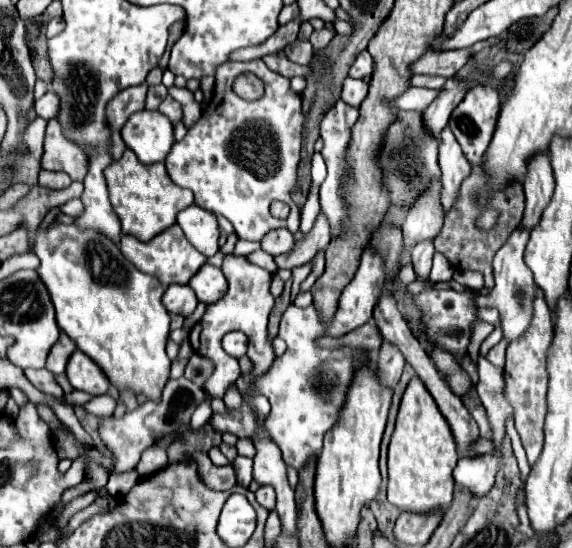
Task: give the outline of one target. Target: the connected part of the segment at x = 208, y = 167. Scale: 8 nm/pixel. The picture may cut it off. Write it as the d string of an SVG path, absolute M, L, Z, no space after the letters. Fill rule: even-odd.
M250 60L250 62L228 62L220 66L220 72L216 72L216 88L214 98L204 110L202 118L188 130L184 140L174 142L170 154L166 156L166 168L174 184L188 188L194 192L196 204L222 214L228 218L242 240L250 242L262 242L262 238L276 228L290 228L300 230L300 206L290 198L290 190L296 184L296 168L300 162L300 146L302 146L302 102L300 98L290 90L290 80L272 72L262 60ZM244 72L252 72L264 82L264 96L258 100L244 100L234 90L234 78L238 78ZM274 200L282 200L290 206L290 214L286 220L274 218L270 214L270 204Z

